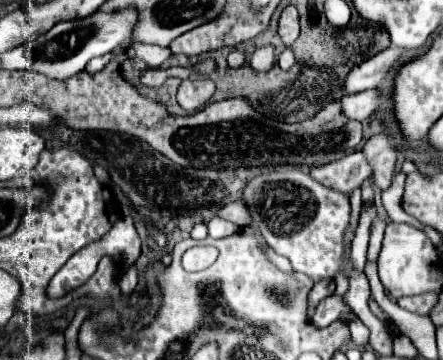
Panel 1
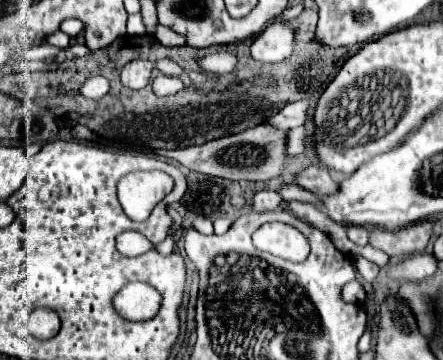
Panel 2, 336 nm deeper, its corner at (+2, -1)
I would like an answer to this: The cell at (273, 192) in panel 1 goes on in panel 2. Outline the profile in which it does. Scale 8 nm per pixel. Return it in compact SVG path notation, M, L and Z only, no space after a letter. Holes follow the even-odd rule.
M268 223L266 229L258 229L254 233L254 245L290 261L304 261L310 253L306 237L298 229L284 223Z

